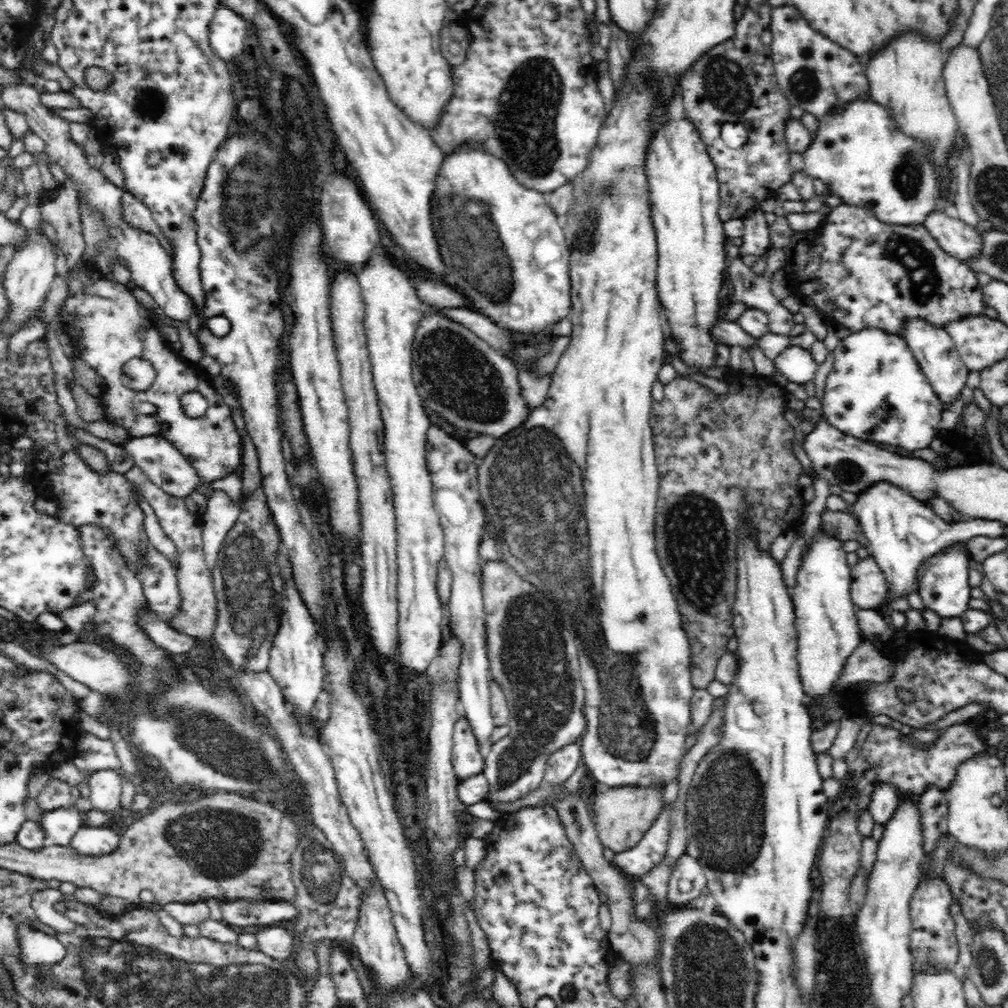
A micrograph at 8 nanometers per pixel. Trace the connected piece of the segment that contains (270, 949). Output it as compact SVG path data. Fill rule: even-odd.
M268 926L266 930L258 930L254 937L256 937L254 949L270 958L286 960L291 958L296 950L292 931L282 927Z

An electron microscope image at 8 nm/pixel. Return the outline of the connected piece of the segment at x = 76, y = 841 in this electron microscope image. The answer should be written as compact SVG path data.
M81 827L71 838L70 846L83 855L106 855L117 849L119 836L103 827Z

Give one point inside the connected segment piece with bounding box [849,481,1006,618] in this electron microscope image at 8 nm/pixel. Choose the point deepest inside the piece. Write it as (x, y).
(903, 534)

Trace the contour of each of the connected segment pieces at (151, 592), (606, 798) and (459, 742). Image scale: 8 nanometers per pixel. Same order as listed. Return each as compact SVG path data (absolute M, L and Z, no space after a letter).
M153 547L146 552L145 560L149 567L140 567L140 574L147 606L160 617L160 621L173 628L171 622L181 606L176 569Z
M621 787L610 790L606 794L598 794L594 800L594 822L596 822L597 836L604 847L616 853L633 849L648 830L658 822L658 816L664 810L663 806L660 787L656 789Z
M466 717L454 723L452 764L460 784L472 776L480 776L486 770L486 753L481 751Z

